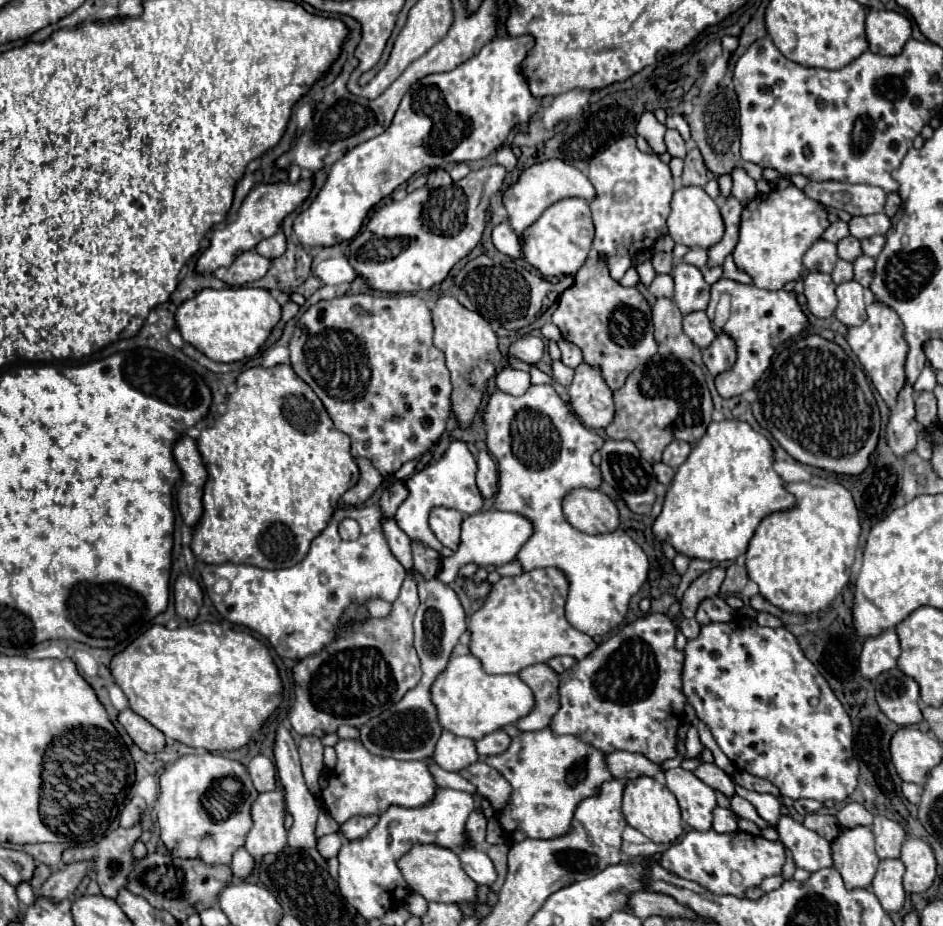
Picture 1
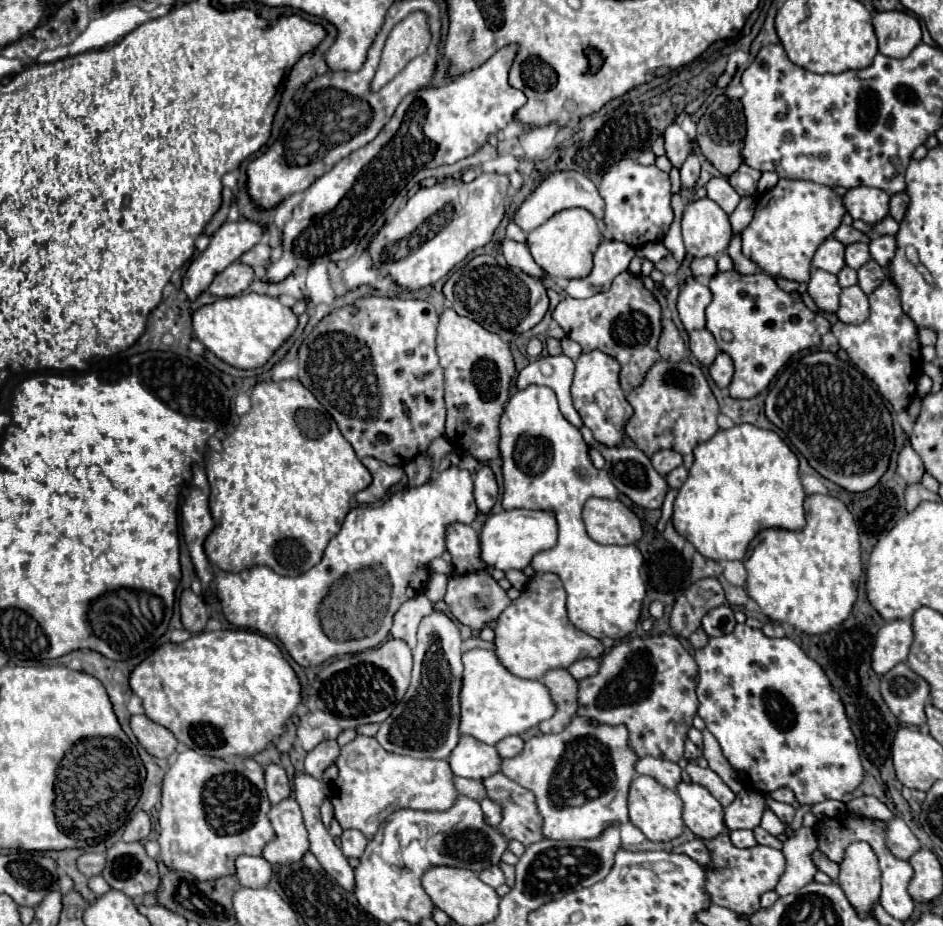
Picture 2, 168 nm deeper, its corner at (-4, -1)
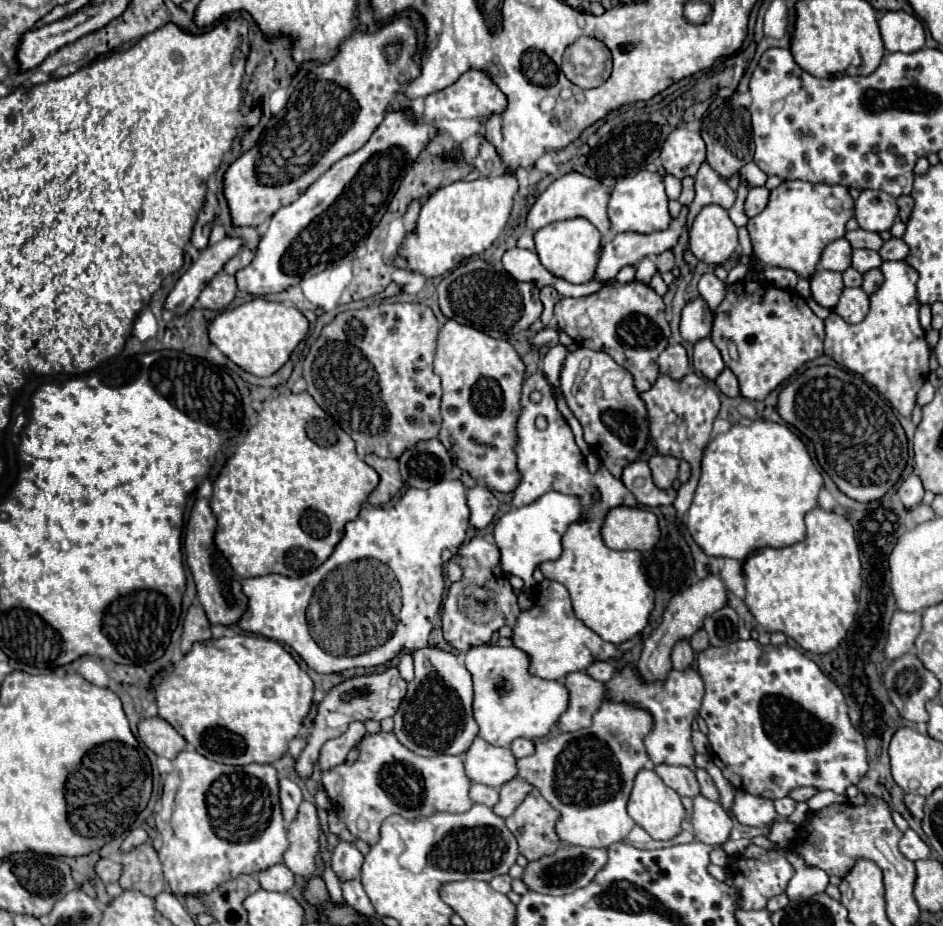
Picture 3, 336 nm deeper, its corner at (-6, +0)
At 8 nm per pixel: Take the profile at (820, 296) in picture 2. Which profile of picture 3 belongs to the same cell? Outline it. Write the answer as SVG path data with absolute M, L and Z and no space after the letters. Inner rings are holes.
M823 269L811 277L813 299L827 309L833 309L837 305L841 291L843 291L843 279L841 279L841 273L837 271Z

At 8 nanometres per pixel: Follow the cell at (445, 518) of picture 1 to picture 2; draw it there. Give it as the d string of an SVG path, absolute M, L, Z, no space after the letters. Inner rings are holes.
M449 524L447 528L447 550L453 558L453 580L447 584L445 602L451 606L451 616L475 632L481 630L485 622L493 622L509 604L507 592L487 574L487 564L479 558L479 534L469 524Z

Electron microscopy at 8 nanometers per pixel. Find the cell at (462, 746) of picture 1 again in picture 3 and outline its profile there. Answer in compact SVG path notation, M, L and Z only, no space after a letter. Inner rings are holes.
M475 737L465 757L465 773L473 783L501 787L517 777L517 759L511 749L495 747L481 737Z

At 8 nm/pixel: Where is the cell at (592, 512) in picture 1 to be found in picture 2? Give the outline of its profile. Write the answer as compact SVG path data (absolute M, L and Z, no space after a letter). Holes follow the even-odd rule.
M589 498L583 506L583 522L599 544L635 544L641 538L639 518L619 500Z

